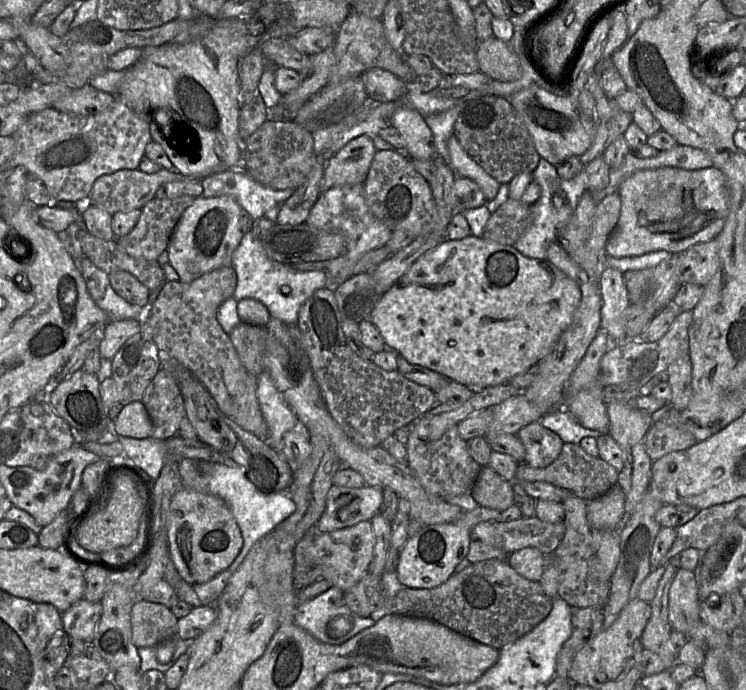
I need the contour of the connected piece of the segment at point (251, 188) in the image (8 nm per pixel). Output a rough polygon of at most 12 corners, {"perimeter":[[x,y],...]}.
{"perimeter":[[243,170],[201,180],[205,198],[229,196],[253,220],[295,189],[275,190]]}

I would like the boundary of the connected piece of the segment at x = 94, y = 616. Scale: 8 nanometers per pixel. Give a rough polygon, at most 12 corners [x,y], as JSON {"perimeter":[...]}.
{"perimeter":[[81,599],[62,613],[69,638],[91,644],[100,602]]}

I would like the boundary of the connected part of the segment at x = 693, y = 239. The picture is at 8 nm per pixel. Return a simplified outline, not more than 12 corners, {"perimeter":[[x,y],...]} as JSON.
{"perimeter":[[640,170],[618,192],[613,258],[715,239],[726,177]]}

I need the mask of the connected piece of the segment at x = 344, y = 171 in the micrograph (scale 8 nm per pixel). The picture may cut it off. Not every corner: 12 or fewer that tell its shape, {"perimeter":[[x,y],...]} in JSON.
{"perimeter":[[368,135],[328,159],[320,192],[364,184],[376,149]]}

